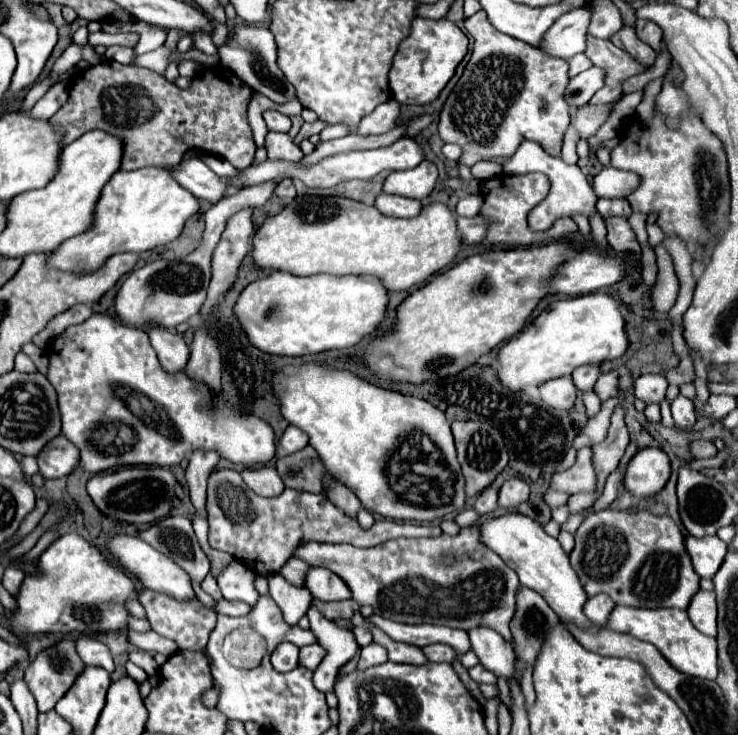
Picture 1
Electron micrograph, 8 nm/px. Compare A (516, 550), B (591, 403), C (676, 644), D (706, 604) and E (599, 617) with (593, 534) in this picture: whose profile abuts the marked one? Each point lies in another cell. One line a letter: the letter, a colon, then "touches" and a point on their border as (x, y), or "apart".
A: touches (577, 576)
B: apart
C: touches (652, 608)
D: touches (691, 599)
E: touches (607, 595)

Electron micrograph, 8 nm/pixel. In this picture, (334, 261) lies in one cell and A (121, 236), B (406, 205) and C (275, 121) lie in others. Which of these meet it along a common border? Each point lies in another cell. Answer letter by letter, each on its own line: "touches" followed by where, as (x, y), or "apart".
A: apart
B: touches (396, 216)
C: apart

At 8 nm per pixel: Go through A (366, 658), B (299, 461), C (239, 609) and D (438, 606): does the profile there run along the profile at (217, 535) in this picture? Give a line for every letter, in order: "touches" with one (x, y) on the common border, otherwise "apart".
A: apart
B: touches (297, 490)
C: apart
D: touches (364, 547)

